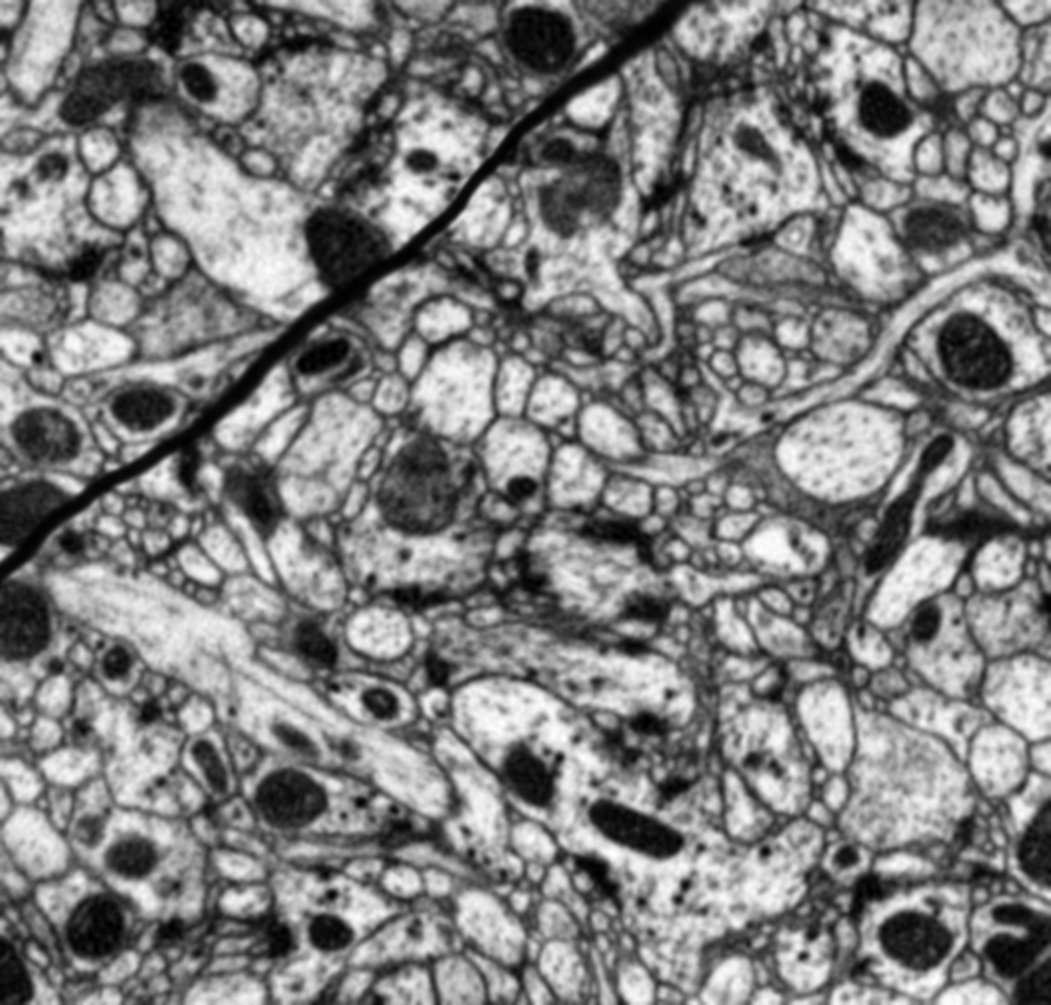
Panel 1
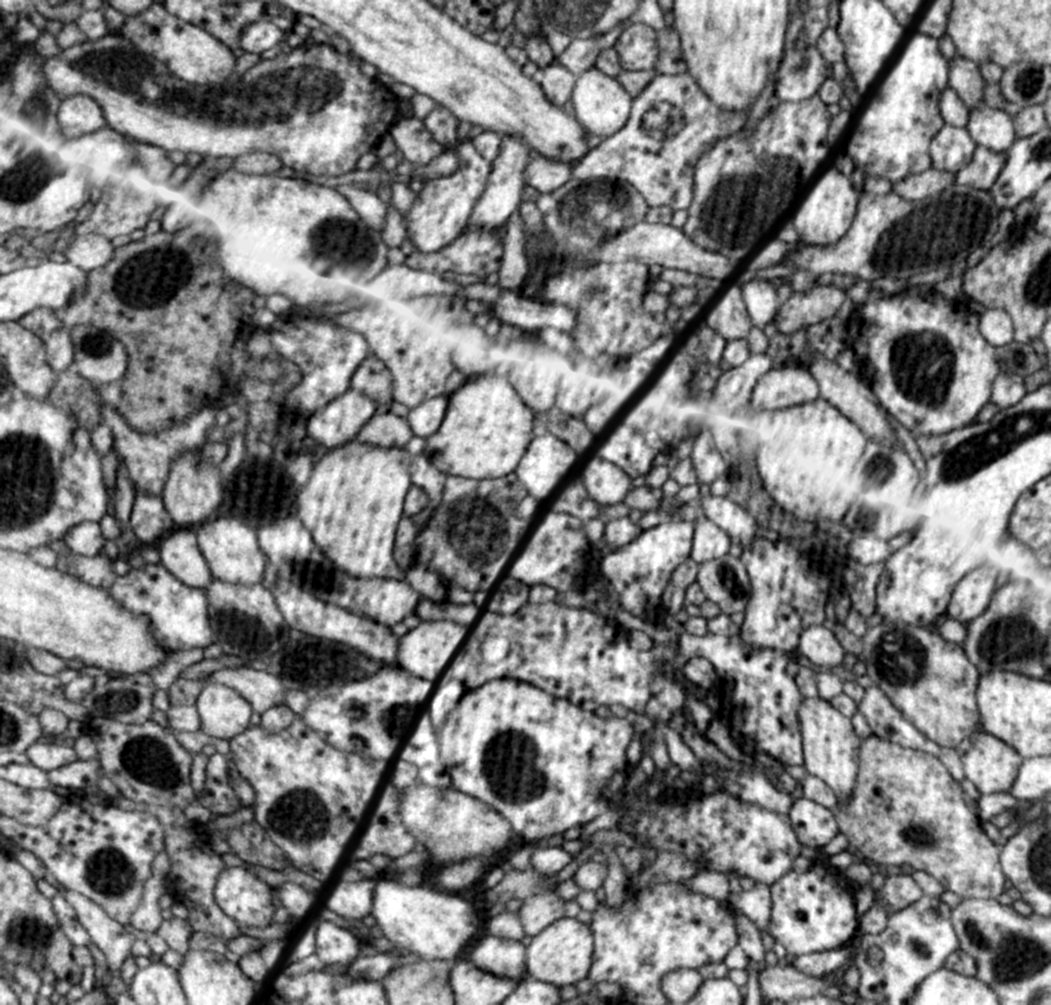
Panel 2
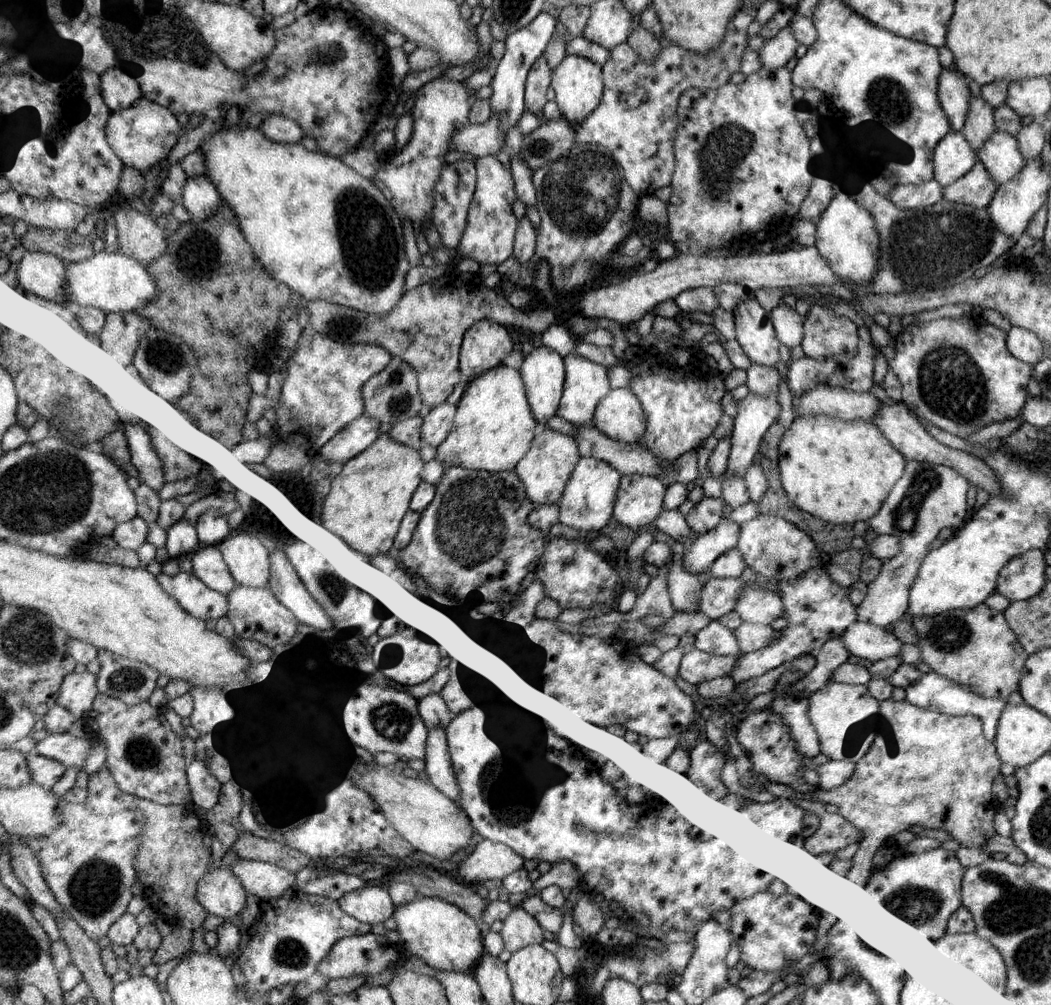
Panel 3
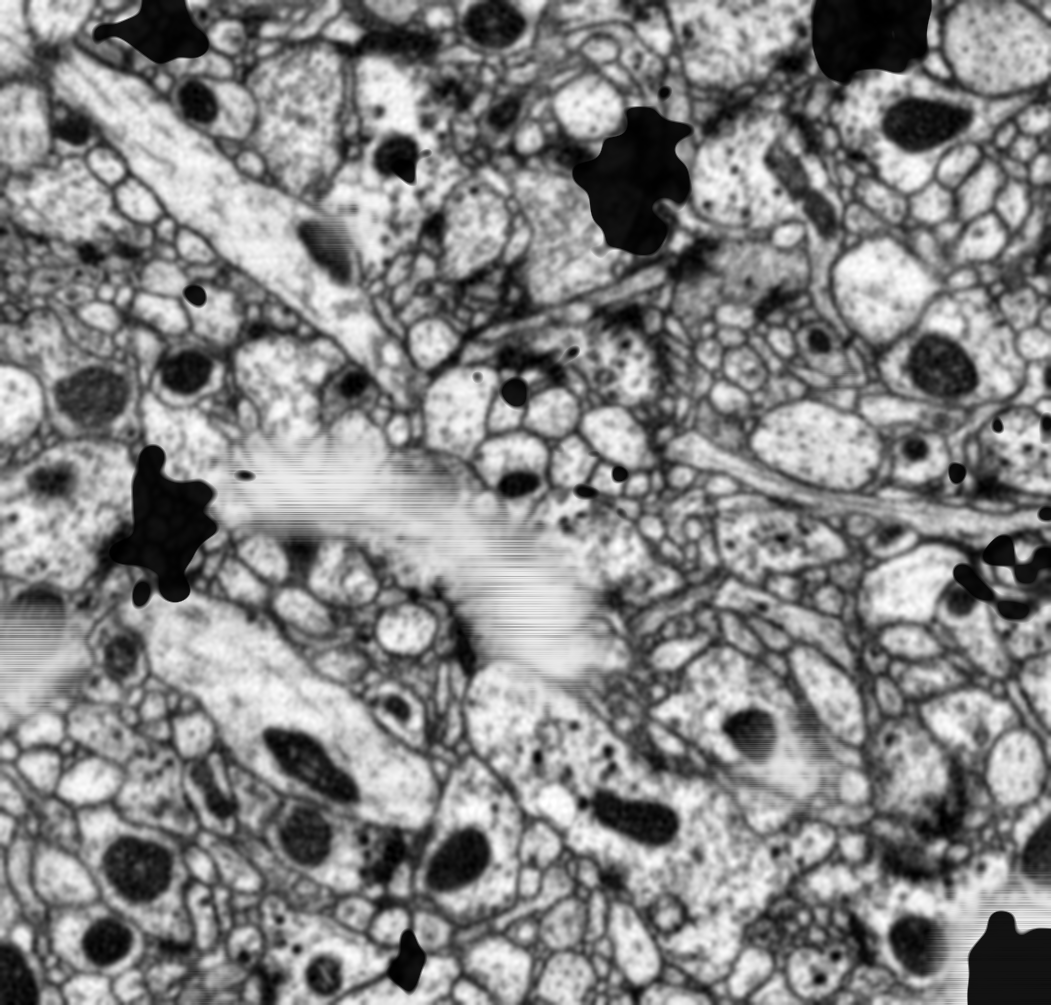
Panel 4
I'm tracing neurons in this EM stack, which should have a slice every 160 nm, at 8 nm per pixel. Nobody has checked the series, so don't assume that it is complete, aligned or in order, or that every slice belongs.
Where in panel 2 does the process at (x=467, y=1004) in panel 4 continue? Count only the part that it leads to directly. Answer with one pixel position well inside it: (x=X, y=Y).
(x=478, y=993)

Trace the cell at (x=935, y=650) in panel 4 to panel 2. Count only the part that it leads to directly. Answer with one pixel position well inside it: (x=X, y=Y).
(x=819, y=646)

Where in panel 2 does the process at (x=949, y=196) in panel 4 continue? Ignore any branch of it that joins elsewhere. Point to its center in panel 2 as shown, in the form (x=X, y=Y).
(x=985, y=168)

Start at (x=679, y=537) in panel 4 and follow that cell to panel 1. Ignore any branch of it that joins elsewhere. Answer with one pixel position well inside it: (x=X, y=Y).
(x=697, y=533)

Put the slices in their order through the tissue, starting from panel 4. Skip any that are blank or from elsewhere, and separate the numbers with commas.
4, 1, 3, 2

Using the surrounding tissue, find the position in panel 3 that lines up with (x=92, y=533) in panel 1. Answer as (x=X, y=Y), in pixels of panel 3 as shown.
(x=123, y=545)

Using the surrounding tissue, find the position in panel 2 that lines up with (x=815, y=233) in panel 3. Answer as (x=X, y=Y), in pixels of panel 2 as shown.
(x=804, y=224)

